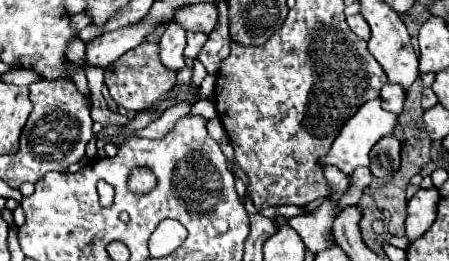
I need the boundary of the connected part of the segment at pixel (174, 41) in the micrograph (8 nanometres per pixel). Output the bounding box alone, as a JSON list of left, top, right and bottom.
[159,22,185,72]

